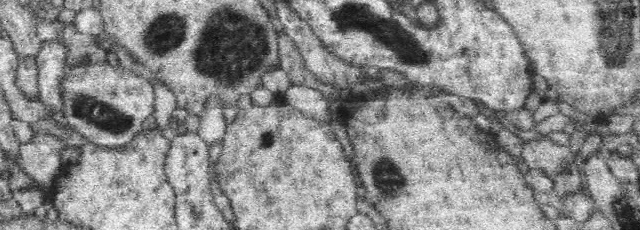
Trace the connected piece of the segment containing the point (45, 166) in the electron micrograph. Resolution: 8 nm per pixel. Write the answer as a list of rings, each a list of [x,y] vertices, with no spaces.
[[[33,133],[30,137],[30,141],[20,146],[23,172],[33,178],[38,184],[42,185],[44,191],[47,191],[53,179],[63,168],[60,159],[62,159],[62,153],[64,153],[64,149],[66,149],[66,143],[68,143],[68,141],[62,141],[62,138],[56,135],[50,135],[50,133]]]

